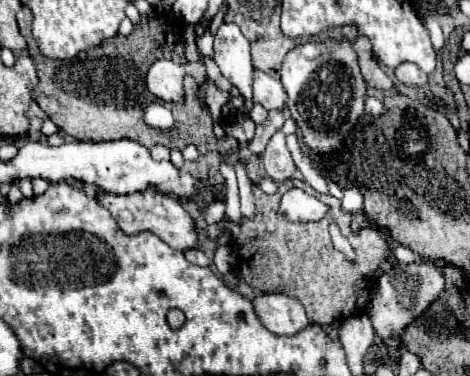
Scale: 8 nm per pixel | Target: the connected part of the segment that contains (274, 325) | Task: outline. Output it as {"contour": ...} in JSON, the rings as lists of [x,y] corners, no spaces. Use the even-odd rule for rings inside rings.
{"contour":[[[265,292],[253,298],[255,314],[261,324],[279,336],[297,334],[307,326],[307,314],[301,302],[285,292]]]}

